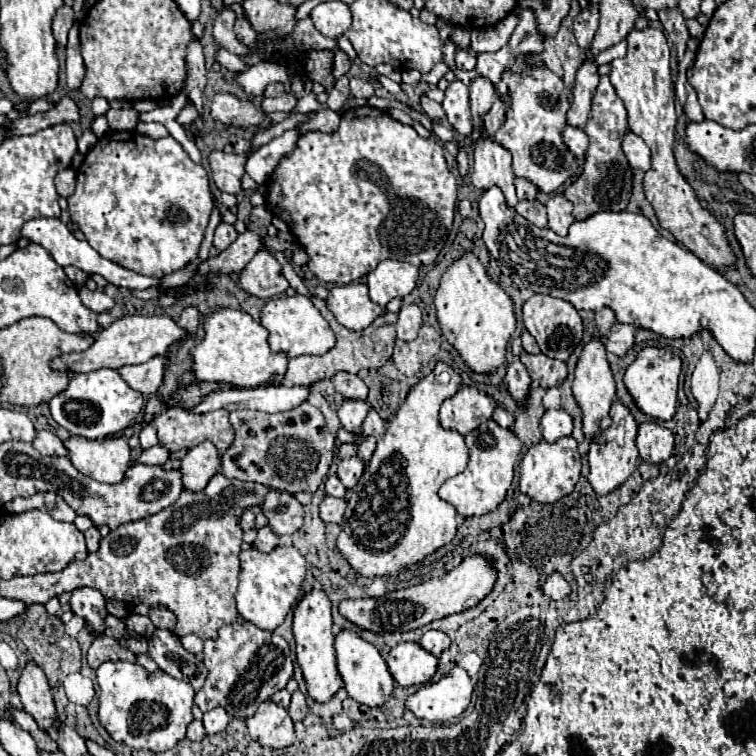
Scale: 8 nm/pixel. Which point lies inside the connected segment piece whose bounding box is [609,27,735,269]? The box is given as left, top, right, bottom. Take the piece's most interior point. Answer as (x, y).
(642, 78)

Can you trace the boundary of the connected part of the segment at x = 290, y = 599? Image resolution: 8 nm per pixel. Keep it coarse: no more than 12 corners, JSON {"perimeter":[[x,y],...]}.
{"perimeter":[[241,551],[237,611],[275,631],[299,599],[305,557]]}

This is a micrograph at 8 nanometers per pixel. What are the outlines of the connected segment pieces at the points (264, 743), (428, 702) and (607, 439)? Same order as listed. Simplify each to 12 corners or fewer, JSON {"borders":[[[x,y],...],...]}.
{"borders":[[[263,701],[247,719],[251,739],[281,749],[295,741],[289,713]],[[457,665],[407,699],[421,719],[445,723],[467,709],[473,683]],[[623,403],[591,443],[587,479],[597,495],[615,491],[639,463],[637,423]]]}

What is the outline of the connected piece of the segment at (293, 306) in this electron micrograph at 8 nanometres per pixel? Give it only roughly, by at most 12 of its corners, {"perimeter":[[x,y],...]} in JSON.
{"perimeter":[[305,295],[261,309],[273,351],[323,355],[335,335]]}

